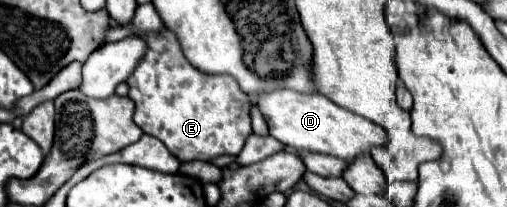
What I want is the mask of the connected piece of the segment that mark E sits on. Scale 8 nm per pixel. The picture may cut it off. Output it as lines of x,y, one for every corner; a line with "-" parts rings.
165,30
163,34
141,34
149,50
145,54
145,60
135,68
135,72
127,78
129,84
129,98
135,102
135,124
145,132
155,138
159,138
169,152
179,158
181,162
191,162
191,160
213,160
221,154
239,154
245,138
253,132
251,130
251,116
249,108
251,102
245,92
241,92
239,84
227,76
207,76
193,68
187,58
183,56
177,38

